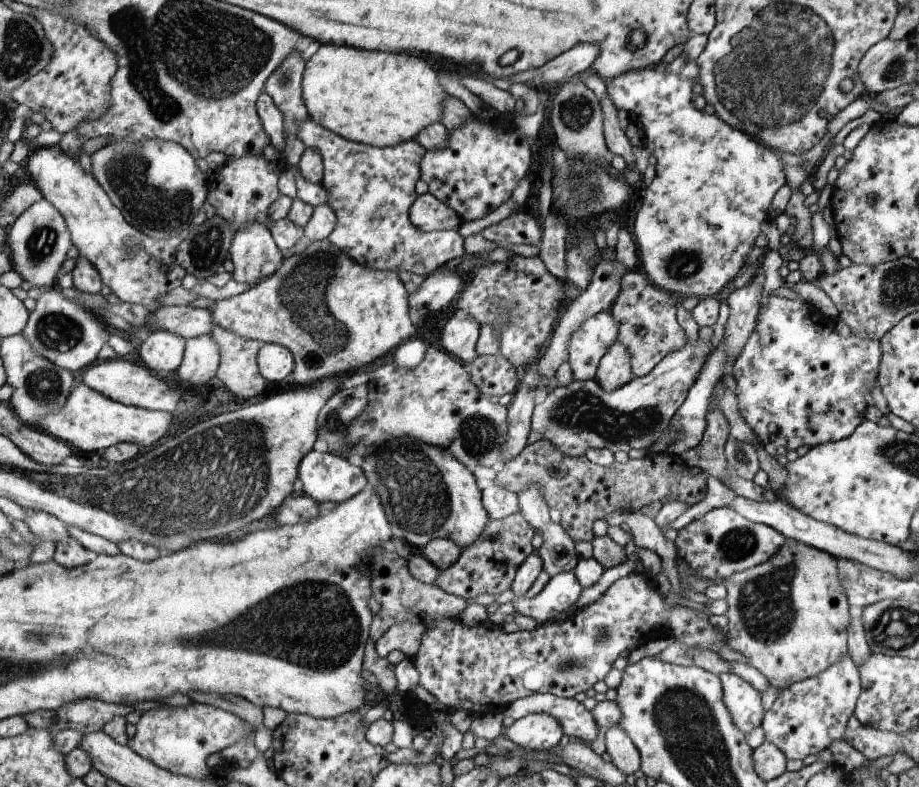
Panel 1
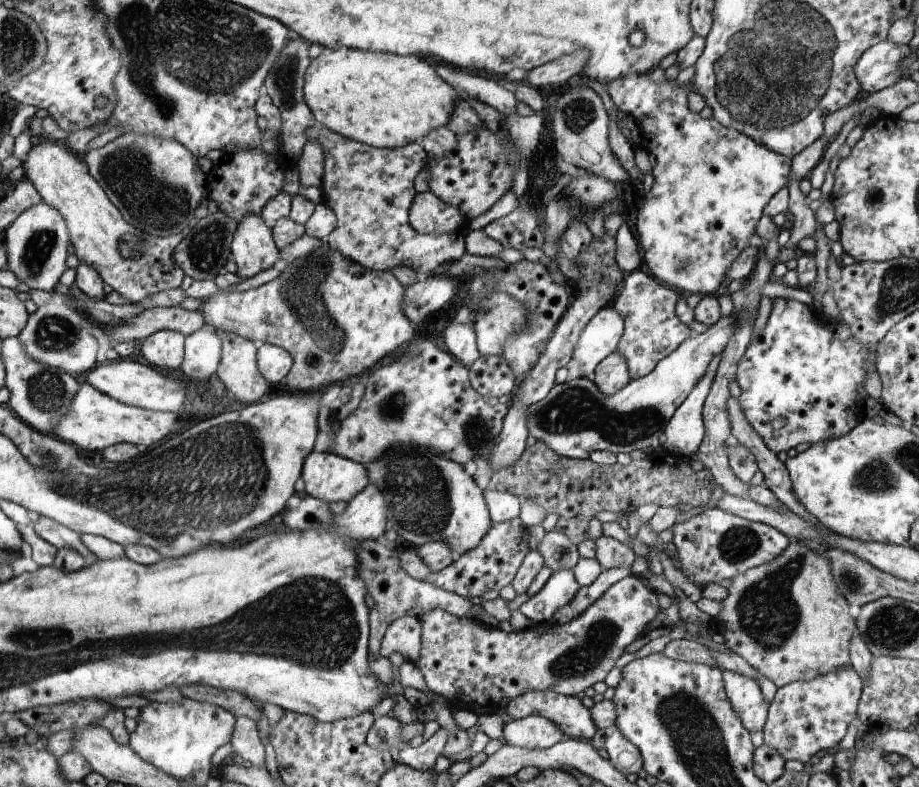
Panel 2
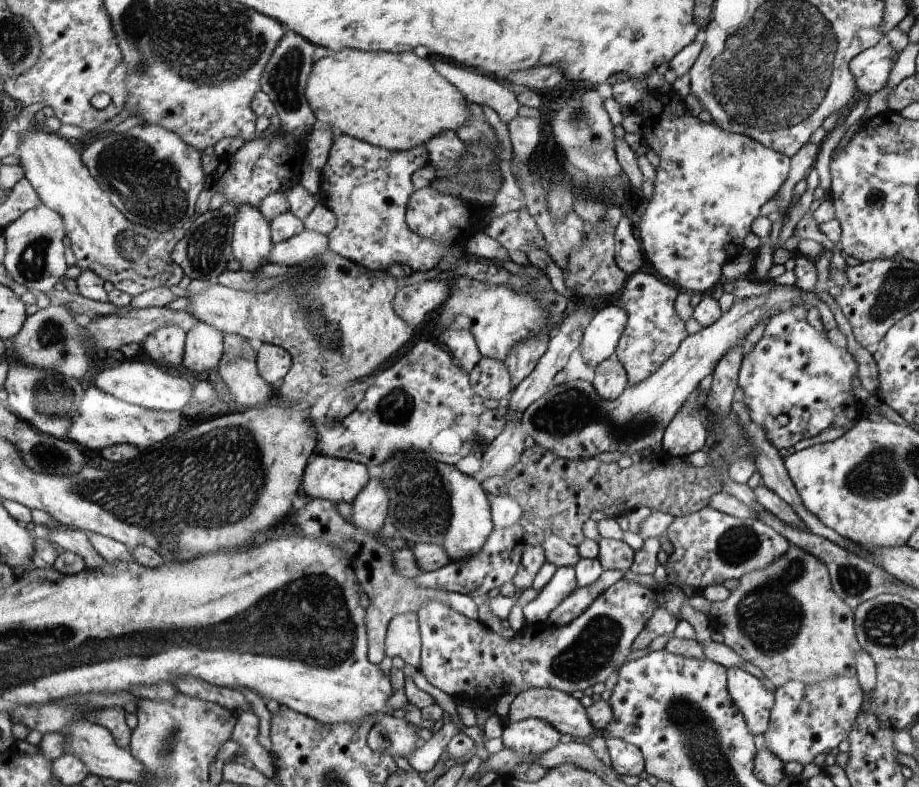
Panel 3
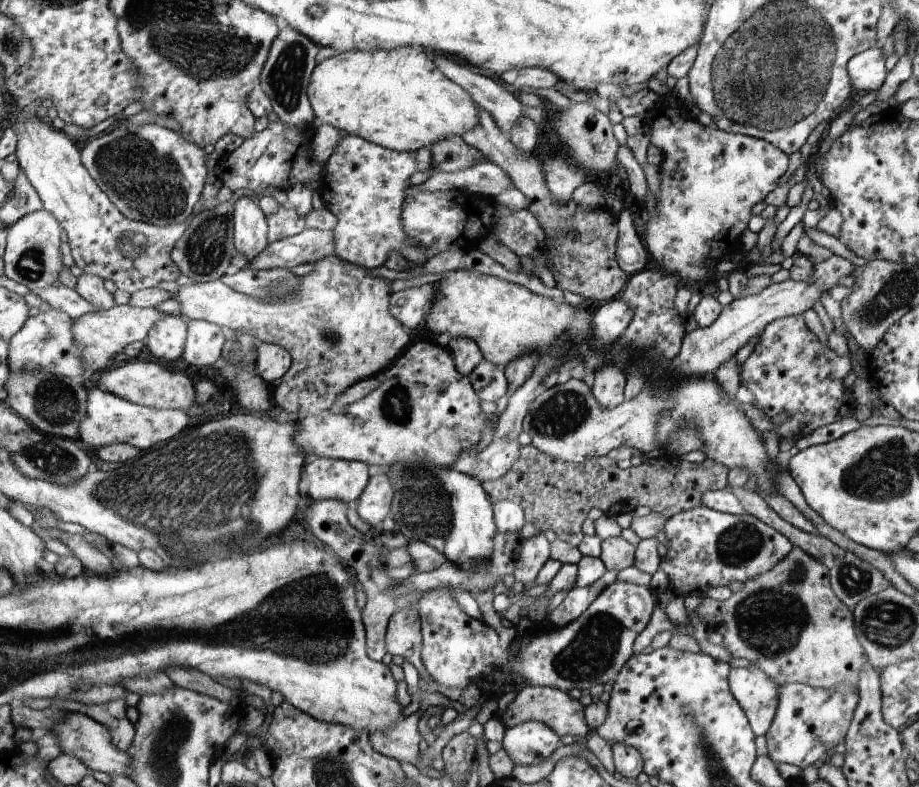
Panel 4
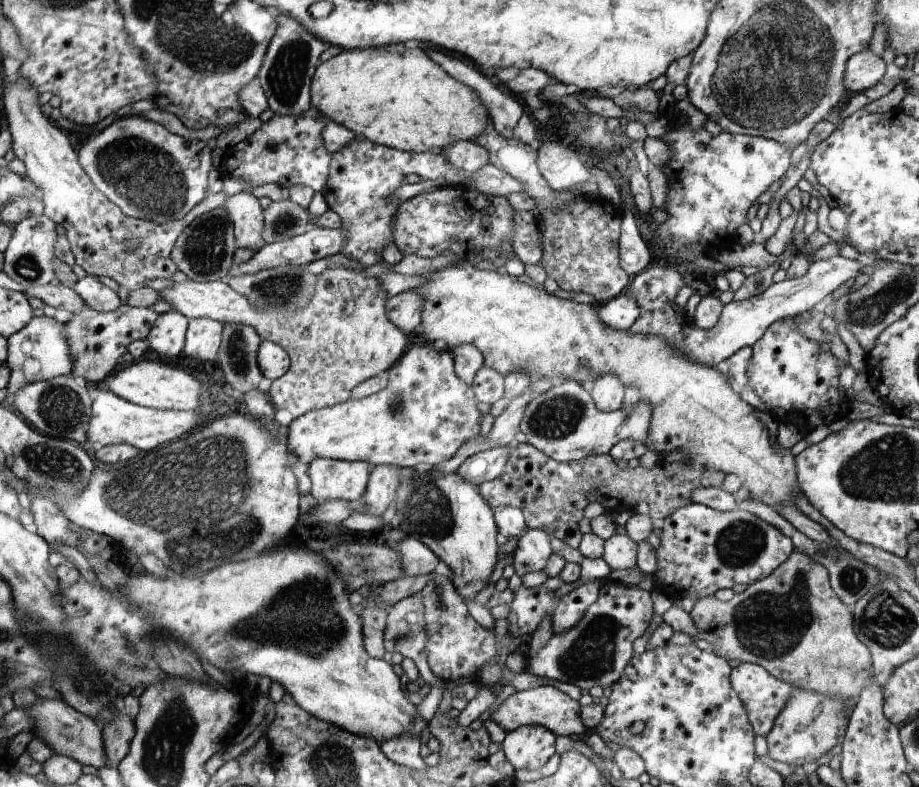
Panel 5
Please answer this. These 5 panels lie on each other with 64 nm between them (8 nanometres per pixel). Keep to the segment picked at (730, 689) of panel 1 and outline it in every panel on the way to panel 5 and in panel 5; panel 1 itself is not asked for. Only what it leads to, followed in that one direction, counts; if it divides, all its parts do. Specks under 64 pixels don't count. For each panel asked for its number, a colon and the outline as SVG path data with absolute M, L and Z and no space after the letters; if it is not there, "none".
2: M723 670L723 682L725 682L725 694L735 710L737 718L741 720L743 728L749 732L765 728L765 714L767 712L767 702L763 702L761 692L757 688L757 682L743 678L735 672Z
3: M737 668L727 670L727 692L731 694L737 710L743 714L747 728L753 734L763 734L769 728L767 716L773 710L775 696L765 692L759 680L749 672Z
4: M729 668L729 690L745 712L753 734L765 736L767 726L771 726L775 718L773 712L777 712L777 688L773 686L773 680L759 670L751 674L743 668Z
5: M741 664L741 666L733 668L731 670L731 686L737 692L737 698L743 702L753 730L759 736L767 736L775 724L777 714L785 708L785 700L789 698L791 686L773 678L765 668L757 666L757 664Z

